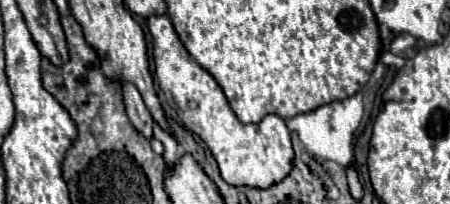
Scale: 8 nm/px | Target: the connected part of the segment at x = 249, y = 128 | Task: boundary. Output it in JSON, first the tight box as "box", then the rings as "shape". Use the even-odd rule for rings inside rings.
{"box":[147,16,293,188],"shape":[[[149,16],[147,24],[153,36],[155,76],[159,88],[163,90],[167,104],[177,112],[185,128],[195,132],[207,144],[219,164],[225,182],[233,186],[253,188],[269,188],[271,184],[281,182],[281,178],[289,174],[293,162],[291,132],[285,120],[275,114],[267,114],[257,124],[239,122],[239,118],[229,108],[227,98],[217,80],[203,66],[199,66],[181,44],[169,16]],[[192,102],[195,102],[195,108],[191,108]]]}

